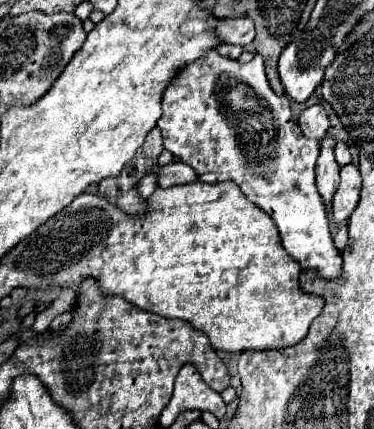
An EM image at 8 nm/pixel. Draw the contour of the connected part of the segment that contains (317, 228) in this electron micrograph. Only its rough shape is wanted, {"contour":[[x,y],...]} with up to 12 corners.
{"contour":[[213,50],[165,90],[165,148],[231,180],[285,250],[339,276],[301,134],[263,58]]}

